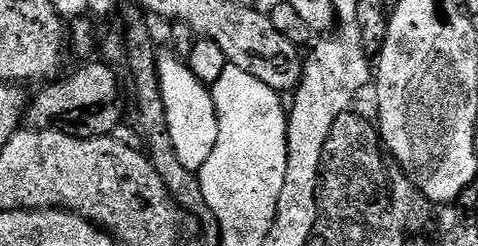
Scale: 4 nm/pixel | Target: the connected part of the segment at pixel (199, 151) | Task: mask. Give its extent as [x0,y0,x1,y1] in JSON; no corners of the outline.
[157,55,219,171]

